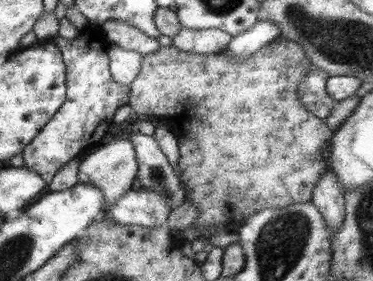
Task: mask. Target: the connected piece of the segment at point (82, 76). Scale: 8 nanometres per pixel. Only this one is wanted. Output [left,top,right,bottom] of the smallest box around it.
[20,25,130,185]

